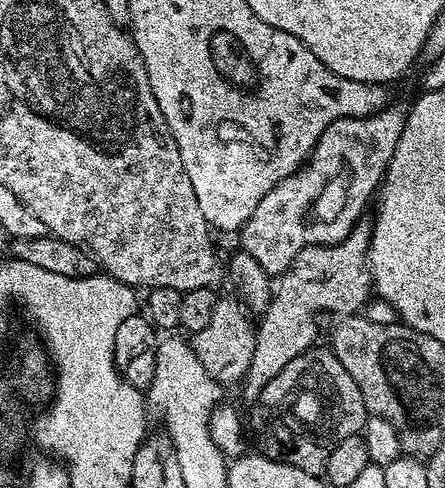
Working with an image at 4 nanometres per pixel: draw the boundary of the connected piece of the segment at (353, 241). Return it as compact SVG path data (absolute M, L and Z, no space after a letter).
M360 224L352 228L348 238L332 246L306 246L297 252L285 273L278 275L268 310L258 319L252 363L241 382L247 404L257 401L265 384L269 384L269 380L273 380L273 376L277 376L277 372L289 364L289 360L297 360L301 352L316 345L319 326L315 323L315 317L318 314L355 316L367 306L373 290L367 260L367 249L370 247L371 226Z

